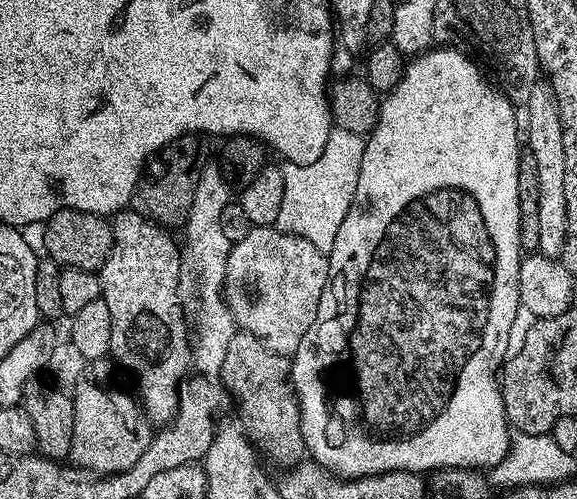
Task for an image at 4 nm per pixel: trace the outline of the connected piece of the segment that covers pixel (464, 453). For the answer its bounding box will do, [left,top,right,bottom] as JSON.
[291,49,521,478]

